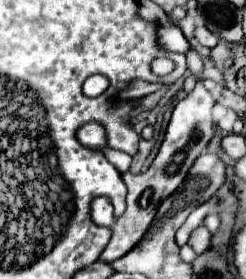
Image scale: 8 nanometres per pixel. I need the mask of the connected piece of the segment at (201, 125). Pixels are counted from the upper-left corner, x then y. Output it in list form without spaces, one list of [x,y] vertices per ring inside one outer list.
[[[198,80],[194,90],[176,104],[170,124],[166,128],[164,142],[162,142],[160,152],[158,152],[156,160],[152,162],[152,166],[144,174],[138,174],[138,176],[134,176],[130,172],[124,174],[124,182],[128,186],[128,200],[126,200],[128,206],[126,206],[126,212],[122,218],[116,220],[116,218],[112,218],[112,214],[96,214],[96,198],[92,200],[92,206],[90,206],[92,222],[98,226],[114,226],[114,238],[110,240],[110,246],[106,246],[106,250],[102,252],[104,262],[114,262],[114,260],[122,258],[124,254],[128,254],[148,232],[162,200],[168,198],[184,182],[194,160],[204,152],[206,144],[214,136],[214,120],[212,120],[214,102],[216,102],[214,96],[204,88],[202,80]]]

